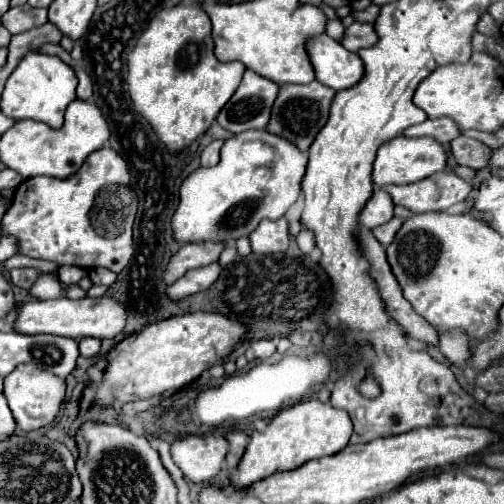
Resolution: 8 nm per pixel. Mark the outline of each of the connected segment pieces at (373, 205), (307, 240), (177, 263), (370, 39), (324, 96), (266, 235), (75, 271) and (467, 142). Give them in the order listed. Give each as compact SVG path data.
M376 188L372 192L372 196L368 198L368 204L364 204L364 208L358 216L358 222L366 228L376 228L394 216L392 208L394 208L394 204L392 204L392 198L388 196L388 192L384 188Z
M306 228L300 230L300 234L298 234L296 240L298 240L298 246L300 246L302 252L312 252L312 248L316 246L314 244L314 234L310 230L306 230Z
M184 244L180 250L170 258L170 262L162 270L164 284L172 284L180 276L184 276L192 268L202 268L218 260L224 244Z
M354 22L346 28L344 36L342 36L342 46L352 50L352 52L358 52L362 48L370 48L378 42L378 36L374 32L374 24L360 24L360 22Z
M314 80L310 84L282 84L280 94L278 94L274 108L272 108L272 118L270 118L266 130L296 144L302 152L308 152L316 134L324 128L324 124L328 120L334 94L336 92L332 88L320 84L318 80Z
M262 220L258 228L250 234L250 244L258 246L260 250L252 252L262 252L262 254L274 254L274 252L284 252L288 248L288 220Z
M62 266L58 268L58 276L60 276L60 282L64 284L78 284L84 276L88 276L88 272L74 266Z
M458 136L456 140L452 140L452 156L462 166L474 168L474 170L486 168L490 154L492 150L480 140L466 138L466 136Z

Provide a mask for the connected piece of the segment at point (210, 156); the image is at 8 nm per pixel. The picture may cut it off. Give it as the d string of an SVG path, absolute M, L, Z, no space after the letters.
M212 140L200 154L200 162L202 166L216 166L220 160L220 148L222 148L224 140Z

